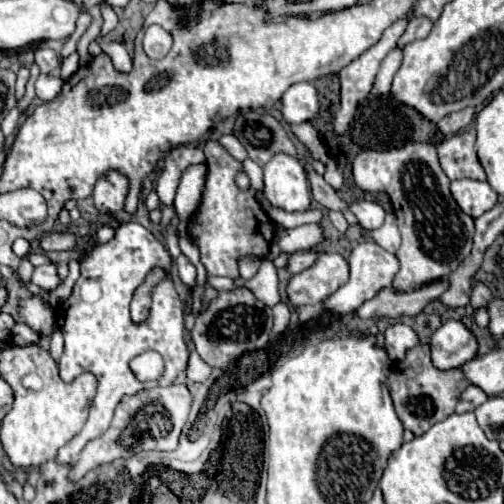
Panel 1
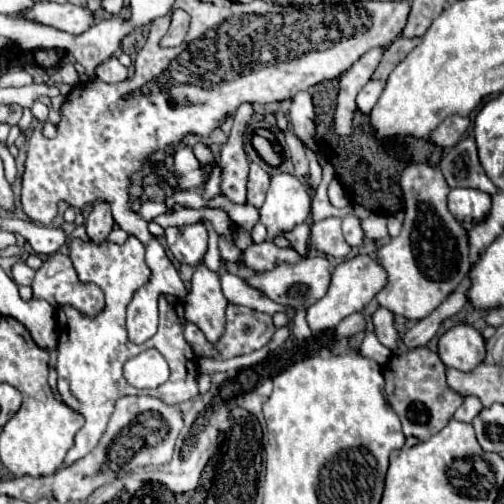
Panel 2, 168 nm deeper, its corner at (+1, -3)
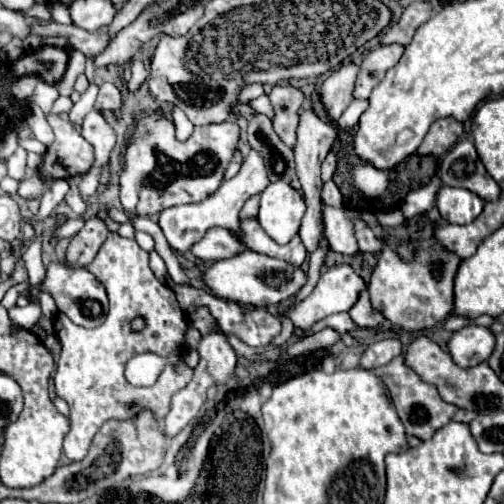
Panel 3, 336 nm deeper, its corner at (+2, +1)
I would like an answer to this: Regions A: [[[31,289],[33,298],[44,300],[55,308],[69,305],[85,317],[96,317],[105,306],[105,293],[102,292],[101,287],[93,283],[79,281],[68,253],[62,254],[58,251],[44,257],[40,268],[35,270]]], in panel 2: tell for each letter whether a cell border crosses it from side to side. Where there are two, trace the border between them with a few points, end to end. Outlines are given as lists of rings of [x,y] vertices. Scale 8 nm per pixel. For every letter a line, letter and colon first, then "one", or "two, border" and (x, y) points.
A: one

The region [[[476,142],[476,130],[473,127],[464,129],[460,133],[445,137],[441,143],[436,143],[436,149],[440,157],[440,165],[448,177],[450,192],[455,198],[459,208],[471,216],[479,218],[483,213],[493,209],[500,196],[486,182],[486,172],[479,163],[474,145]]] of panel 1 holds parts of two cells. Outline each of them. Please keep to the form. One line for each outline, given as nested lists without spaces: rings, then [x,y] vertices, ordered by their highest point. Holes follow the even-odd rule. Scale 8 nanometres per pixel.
[[[471,127],[435,144],[441,168],[449,182],[460,178],[486,181],[486,172],[479,163],[474,148],[475,142],[476,130]]]
[[[460,178],[449,183],[451,195],[459,208],[471,218],[479,218],[501,199],[486,181]]]

